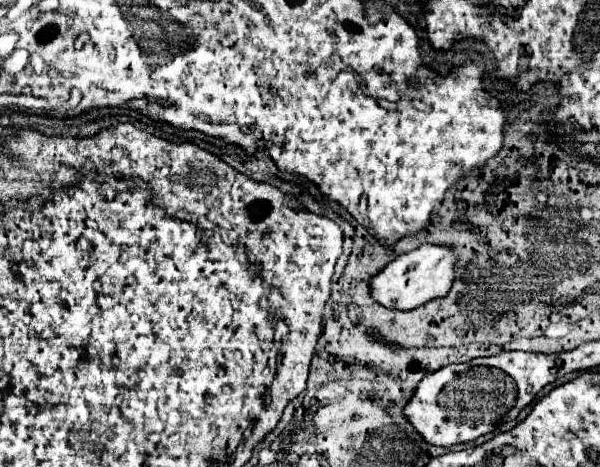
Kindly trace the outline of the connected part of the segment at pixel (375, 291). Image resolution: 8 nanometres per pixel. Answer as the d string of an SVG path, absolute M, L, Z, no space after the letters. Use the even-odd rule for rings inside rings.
M421 245L415 251L399 255L371 279L369 283L371 297L387 309L411 311L415 307L425 305L431 299L445 297L453 283L453 269L455 269L455 255L451 249L437 245Z

